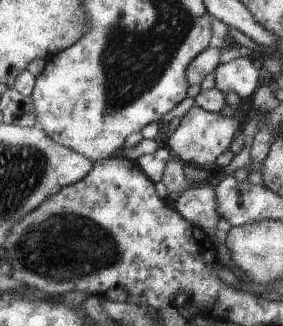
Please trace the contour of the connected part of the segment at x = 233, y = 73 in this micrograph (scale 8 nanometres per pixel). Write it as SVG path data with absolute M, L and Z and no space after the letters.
M249 56L220 64L216 73L216 86L226 95L238 93L242 99L253 97L260 87L260 67Z

